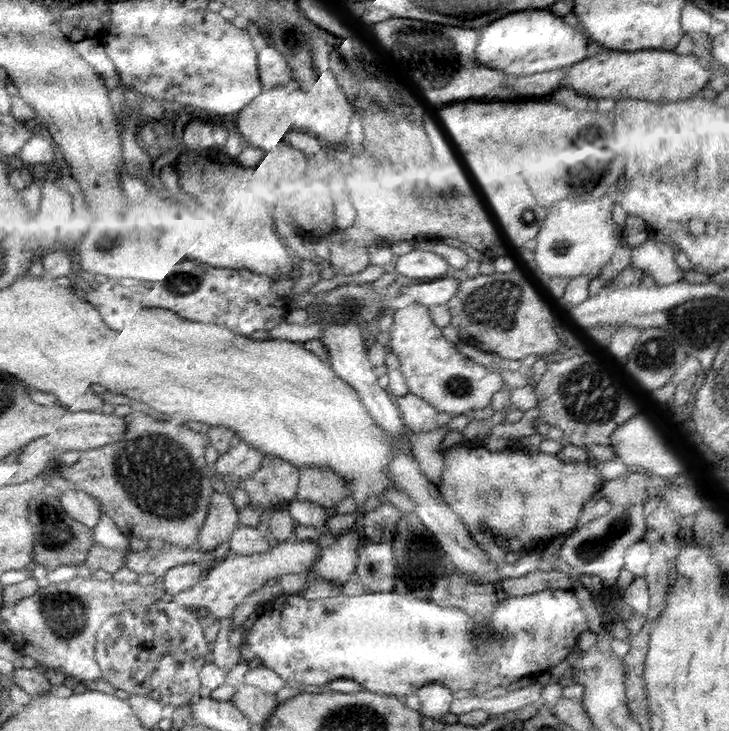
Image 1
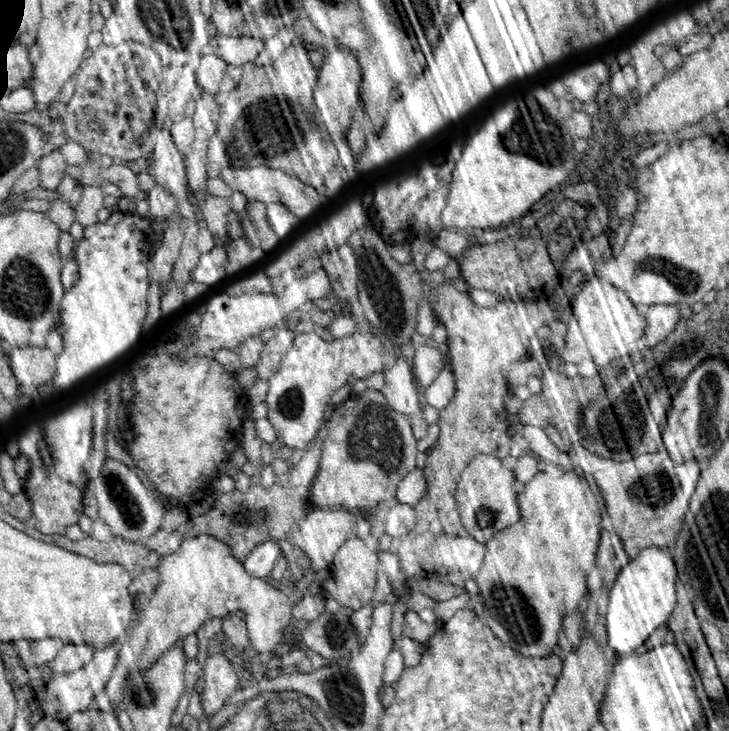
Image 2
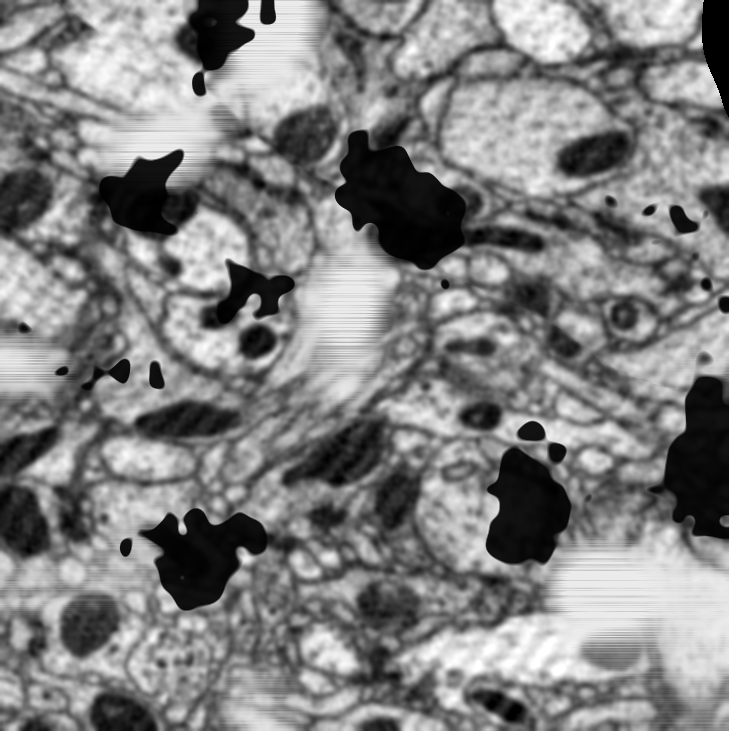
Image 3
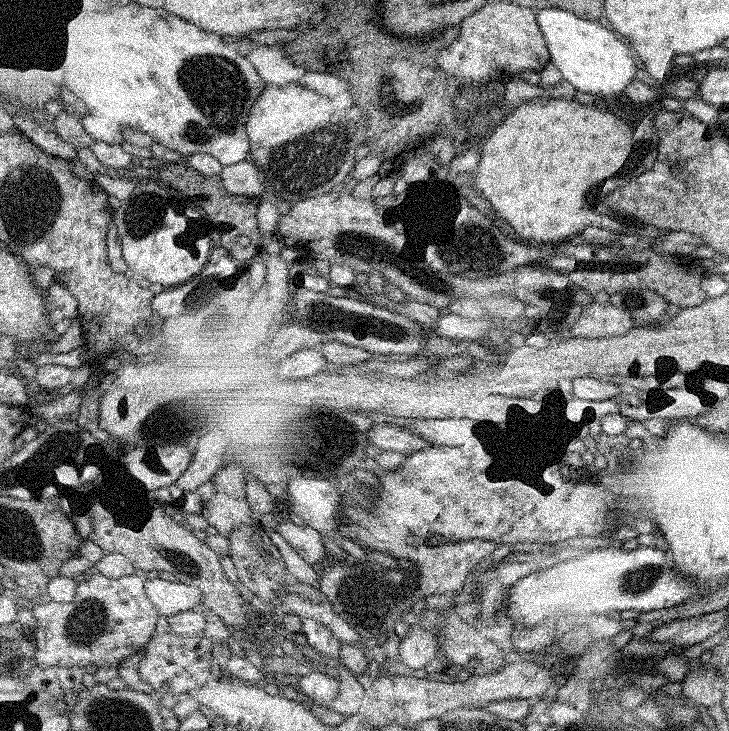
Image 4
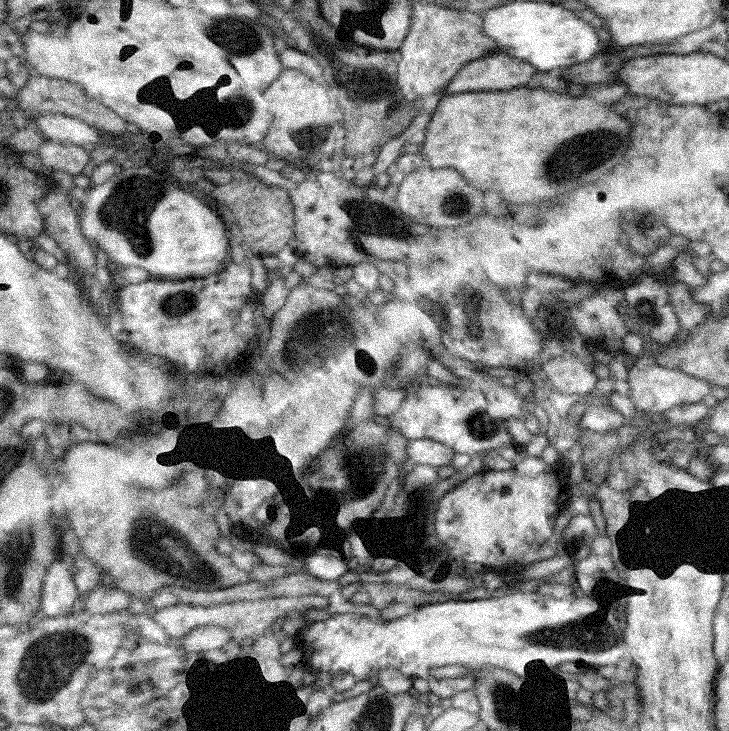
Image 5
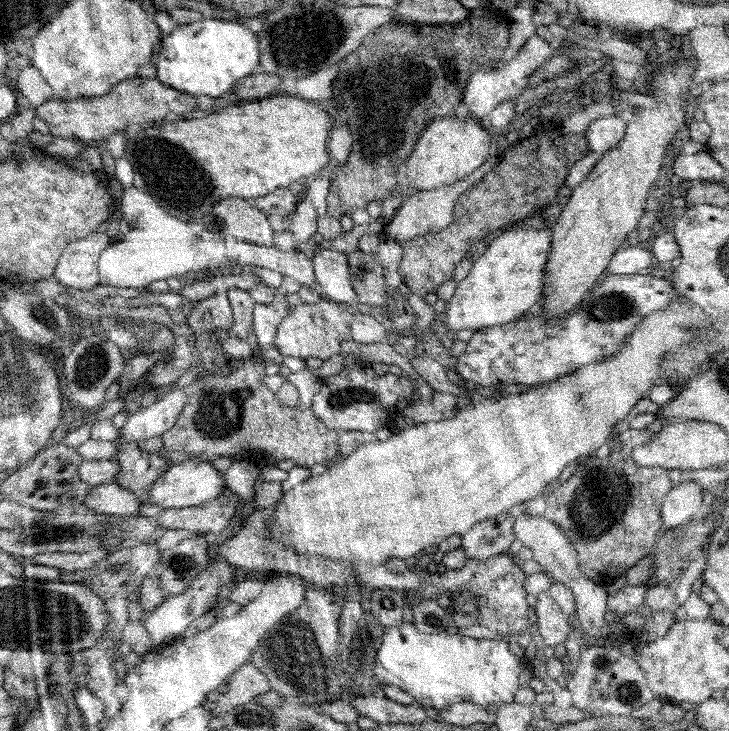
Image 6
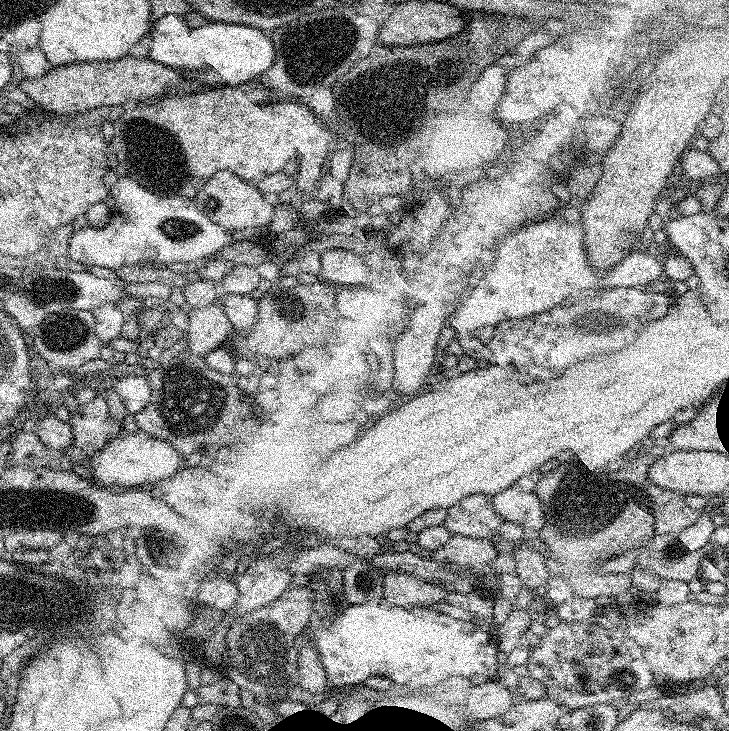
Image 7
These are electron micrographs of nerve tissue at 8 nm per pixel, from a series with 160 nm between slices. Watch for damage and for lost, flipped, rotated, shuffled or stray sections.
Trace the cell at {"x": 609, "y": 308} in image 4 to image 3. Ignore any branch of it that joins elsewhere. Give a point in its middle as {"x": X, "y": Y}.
{"x": 583, "y": 332}

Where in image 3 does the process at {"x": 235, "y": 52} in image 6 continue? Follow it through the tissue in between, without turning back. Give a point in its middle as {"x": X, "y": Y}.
{"x": 546, "y": 30}

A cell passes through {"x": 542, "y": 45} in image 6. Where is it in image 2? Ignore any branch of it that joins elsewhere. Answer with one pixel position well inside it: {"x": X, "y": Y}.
{"x": 660, "y": 320}

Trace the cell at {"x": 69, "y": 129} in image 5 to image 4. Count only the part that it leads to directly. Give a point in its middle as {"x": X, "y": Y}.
{"x": 184, "y": 88}

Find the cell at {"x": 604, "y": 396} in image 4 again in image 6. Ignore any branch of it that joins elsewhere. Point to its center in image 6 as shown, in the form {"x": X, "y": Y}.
{"x": 242, "y": 303}

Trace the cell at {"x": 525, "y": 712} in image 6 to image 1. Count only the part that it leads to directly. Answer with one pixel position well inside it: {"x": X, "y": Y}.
{"x": 257, "y": 706}

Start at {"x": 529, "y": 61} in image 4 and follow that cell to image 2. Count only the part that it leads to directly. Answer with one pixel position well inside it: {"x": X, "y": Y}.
{"x": 644, "y": 500}

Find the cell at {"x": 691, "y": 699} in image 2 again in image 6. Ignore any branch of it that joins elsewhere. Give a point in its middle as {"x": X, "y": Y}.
{"x": 104, "y": 38}

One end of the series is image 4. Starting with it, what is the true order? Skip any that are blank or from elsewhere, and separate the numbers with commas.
4, 3, 5, 2, 1, 7, 6

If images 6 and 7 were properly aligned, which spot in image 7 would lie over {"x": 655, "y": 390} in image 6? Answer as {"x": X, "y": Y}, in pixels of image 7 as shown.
{"x": 672, "y": 416}

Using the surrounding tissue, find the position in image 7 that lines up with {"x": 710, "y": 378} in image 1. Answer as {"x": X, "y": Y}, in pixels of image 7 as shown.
{"x": 17, "y": 351}

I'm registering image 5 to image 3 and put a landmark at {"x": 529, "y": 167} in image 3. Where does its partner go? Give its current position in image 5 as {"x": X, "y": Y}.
{"x": 526, "y": 168}

